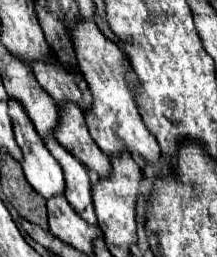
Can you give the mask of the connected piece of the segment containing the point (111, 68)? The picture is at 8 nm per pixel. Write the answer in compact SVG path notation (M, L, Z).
M80 20L78 24L72 24L70 28L76 40L76 48L78 48L76 52L78 52L80 70L94 98L92 110L86 112L86 124L88 124L90 136L108 158L114 158L122 152L130 152L130 156L136 158L138 162L144 160L150 164L158 164L162 158L160 146L156 138L144 126L142 116L138 112L138 104L134 102L132 84L136 84L136 78L134 78L134 70L130 70L128 58L112 40L108 40L100 32L100 28L94 22Z

